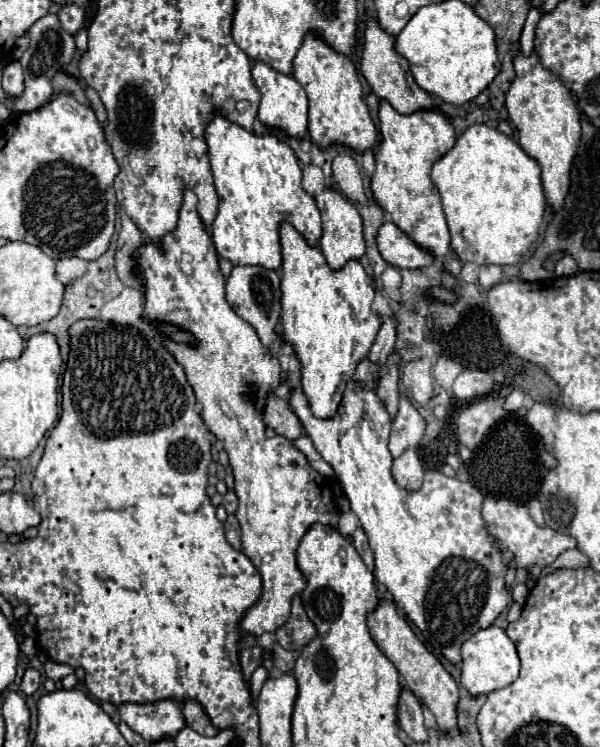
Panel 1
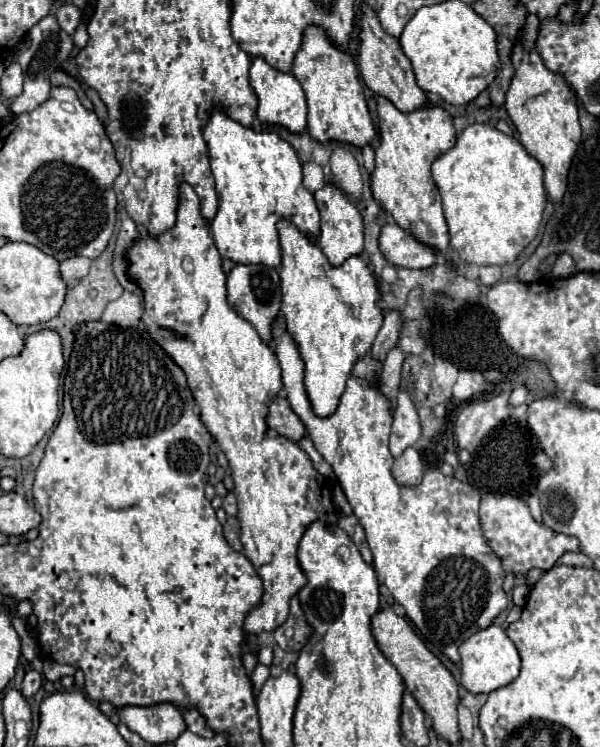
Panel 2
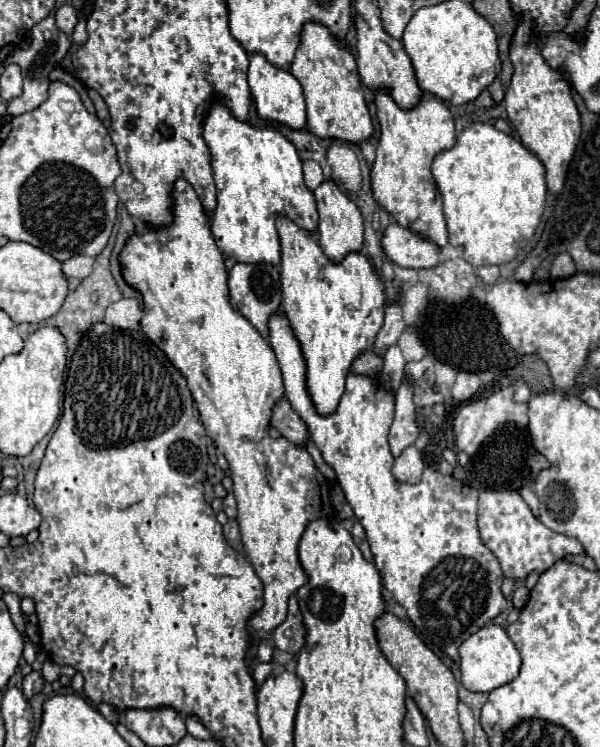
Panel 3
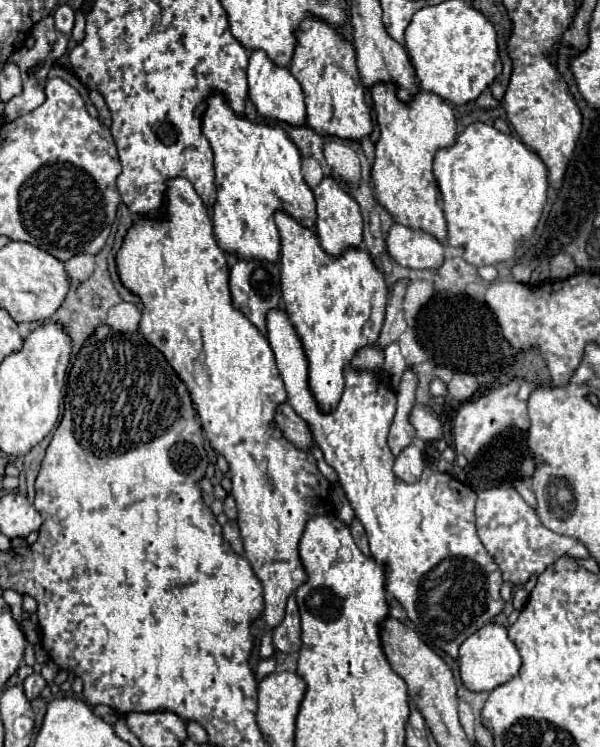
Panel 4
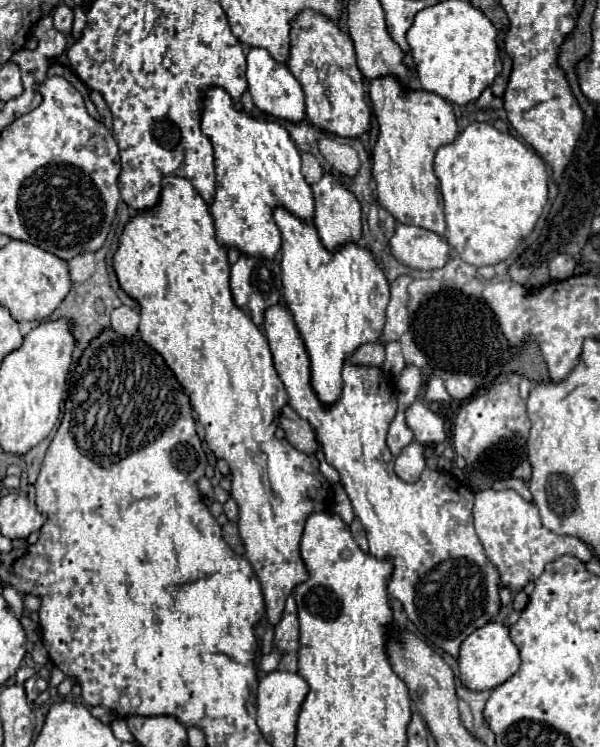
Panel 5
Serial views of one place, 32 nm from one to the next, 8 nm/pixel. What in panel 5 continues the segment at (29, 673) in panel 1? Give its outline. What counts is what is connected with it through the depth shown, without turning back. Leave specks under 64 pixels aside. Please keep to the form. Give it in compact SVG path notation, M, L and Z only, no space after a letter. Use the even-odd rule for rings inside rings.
M34 674L32 678L28 678L28 680L24 682L24 690L26 690L28 702L34 702L34 700L38 698L38 694L44 692L46 688L48 688L48 682L46 682L42 676L38 676L38 674Z

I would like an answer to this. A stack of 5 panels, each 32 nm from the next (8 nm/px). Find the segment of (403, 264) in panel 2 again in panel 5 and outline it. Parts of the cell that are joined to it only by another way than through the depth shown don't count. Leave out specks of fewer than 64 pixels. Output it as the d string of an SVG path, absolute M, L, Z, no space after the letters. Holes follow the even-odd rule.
M398 224L390 238L390 252L392 256L408 266L418 270L436 270L442 268L450 260L450 244L418 226L404 226Z

